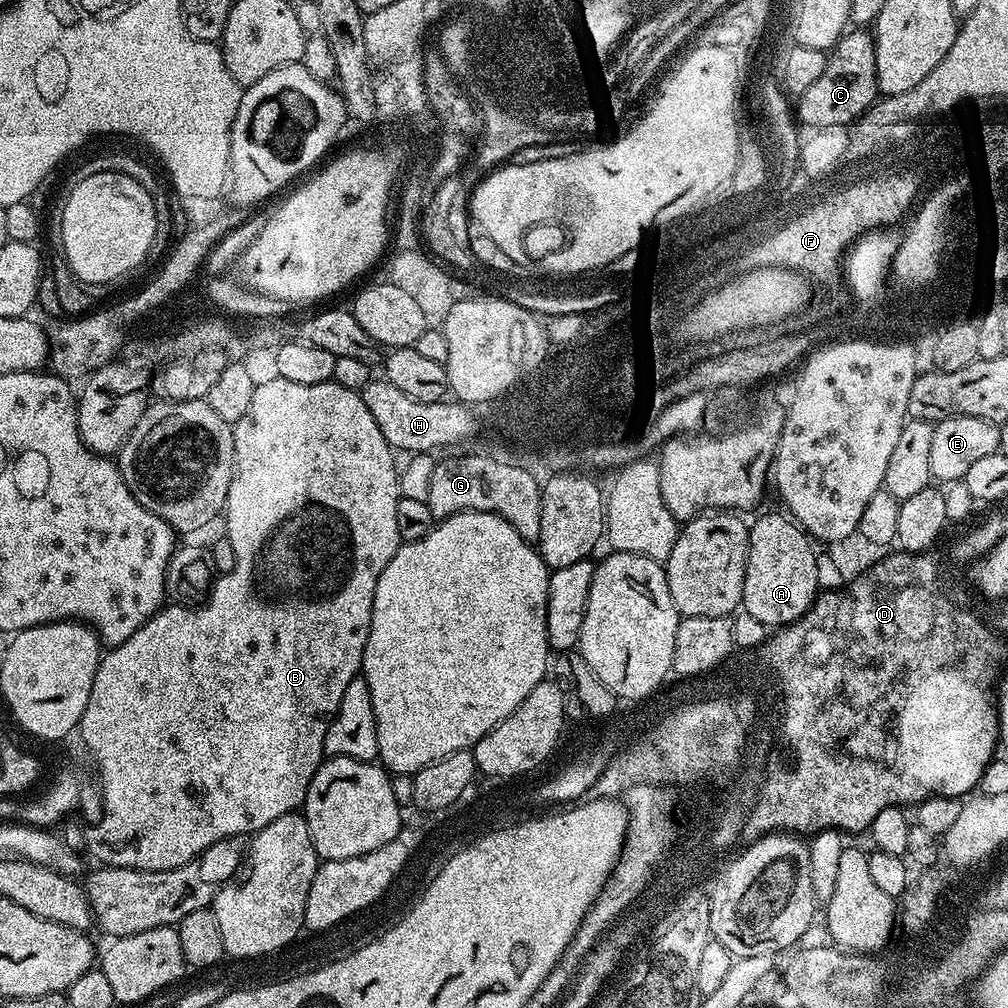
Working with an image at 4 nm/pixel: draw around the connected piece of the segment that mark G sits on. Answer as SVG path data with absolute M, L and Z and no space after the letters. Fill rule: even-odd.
M489 454L483 456L448 456L445 460L437 459L433 466L433 474L430 479L430 492L426 502L430 506L430 514L434 514L437 522L450 518L459 512L489 512L498 514L522 534L522 538L529 542L539 541L542 526L542 498L540 497L541 487L534 482L529 471L521 467L507 465L498 462Z

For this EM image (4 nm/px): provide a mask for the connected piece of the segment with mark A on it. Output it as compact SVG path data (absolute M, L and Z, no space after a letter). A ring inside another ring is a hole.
M780 512L758 517L748 529L742 608L765 626L783 626L802 618L818 595L817 549L812 549L813 541L799 524Z

